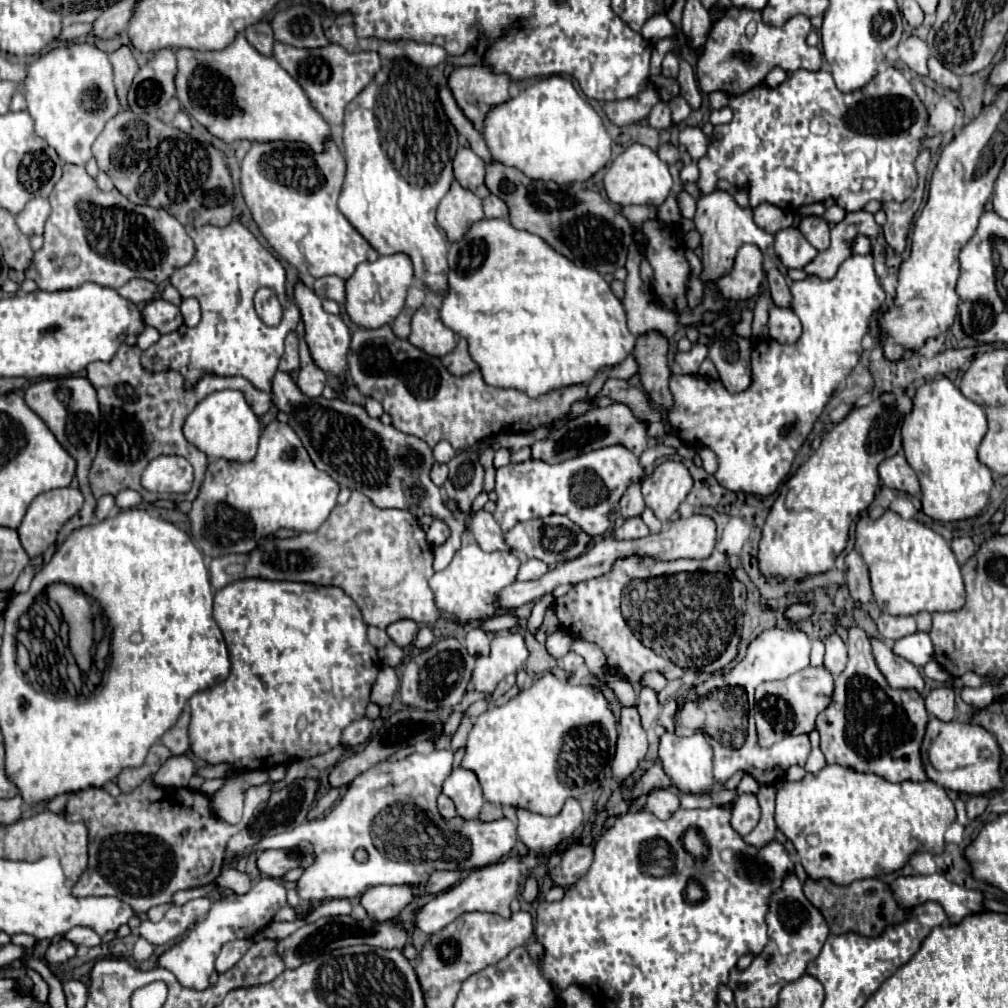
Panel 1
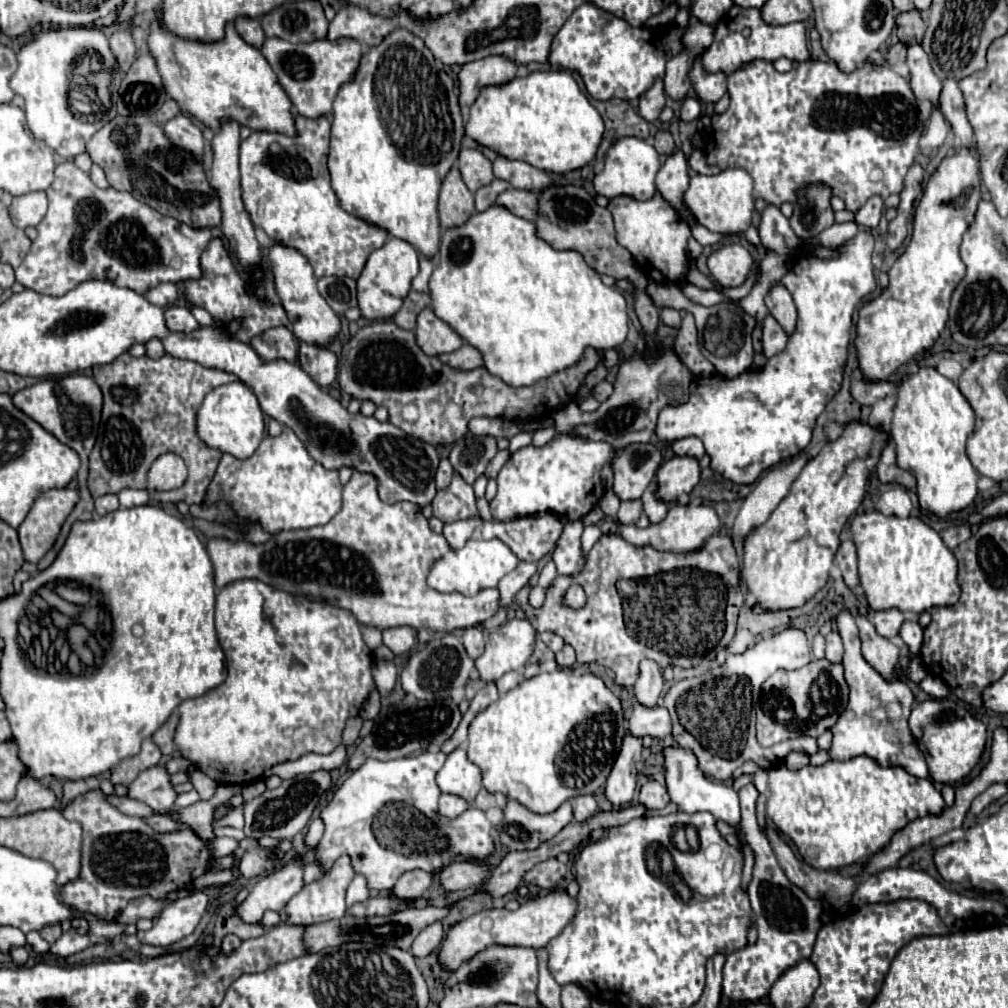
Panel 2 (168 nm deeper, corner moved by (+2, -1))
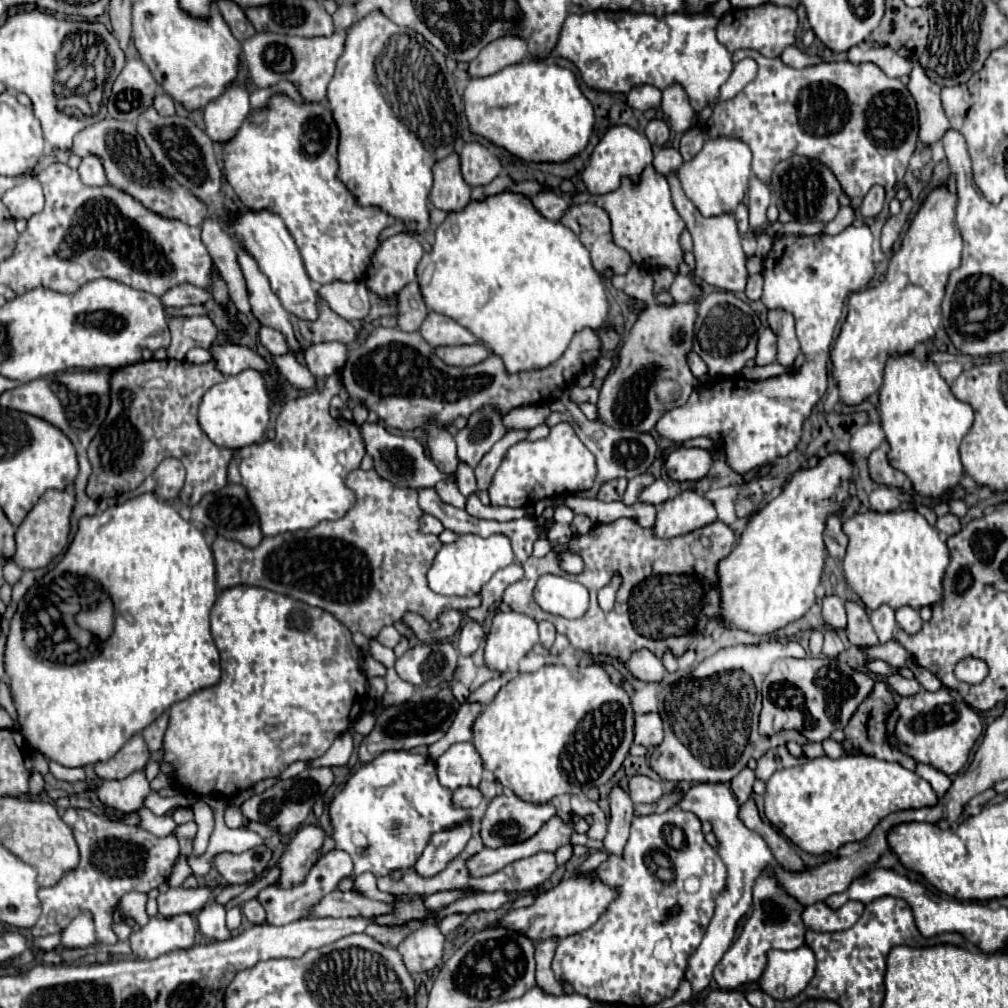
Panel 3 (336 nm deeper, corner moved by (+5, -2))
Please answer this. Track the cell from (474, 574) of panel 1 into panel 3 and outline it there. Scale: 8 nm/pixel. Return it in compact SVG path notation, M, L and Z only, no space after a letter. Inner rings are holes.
M461 534L453 544L445 544L439 554L435 556L435 562L427 574L429 588L443 596L473 596L479 594L481 586L487 584L487 580L501 568L509 566L513 562L513 550L511 542L503 534L493 534L487 538L475 536L475 534Z

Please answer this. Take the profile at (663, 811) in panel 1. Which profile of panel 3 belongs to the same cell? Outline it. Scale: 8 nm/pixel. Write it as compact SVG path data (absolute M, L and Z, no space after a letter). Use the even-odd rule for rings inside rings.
M637 774L629 780L629 796L635 804L651 804L655 800L659 800L659 796L663 794L663 786L661 782L655 782L651 780L649 776L643 776L643 774Z

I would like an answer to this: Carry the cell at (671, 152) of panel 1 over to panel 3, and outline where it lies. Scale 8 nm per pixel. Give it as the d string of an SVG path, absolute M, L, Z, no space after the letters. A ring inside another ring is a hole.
M655 118L655 120L651 120L651 122L647 124L645 134L647 134L647 138L651 140L653 146L663 146L663 144L669 140L669 128L667 128L667 124L665 124L663 120L659 120L659 118Z

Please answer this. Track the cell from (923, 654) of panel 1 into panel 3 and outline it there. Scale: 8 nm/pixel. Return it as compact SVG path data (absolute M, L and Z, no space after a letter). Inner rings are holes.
M903 606L903 608L899 608L895 614L897 614L897 624L899 624L901 630L905 630L907 634L919 632L923 620L921 620L921 616L919 616L919 612L917 612L915 608Z

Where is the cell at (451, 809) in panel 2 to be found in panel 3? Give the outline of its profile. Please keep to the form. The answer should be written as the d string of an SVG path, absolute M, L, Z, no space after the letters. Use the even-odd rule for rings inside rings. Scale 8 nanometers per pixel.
M465 786L465 788L457 788L453 792L453 804L455 806L471 810L471 808L477 808L481 802L483 802L483 794L479 792L479 788Z

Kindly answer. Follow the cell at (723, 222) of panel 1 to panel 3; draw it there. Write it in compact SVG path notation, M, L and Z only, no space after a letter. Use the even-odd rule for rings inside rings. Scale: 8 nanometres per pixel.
M709 138L701 152L683 162L679 168L679 180L687 198L703 212L703 216L717 216L733 212L747 192L747 180L751 176L751 150L739 138Z

